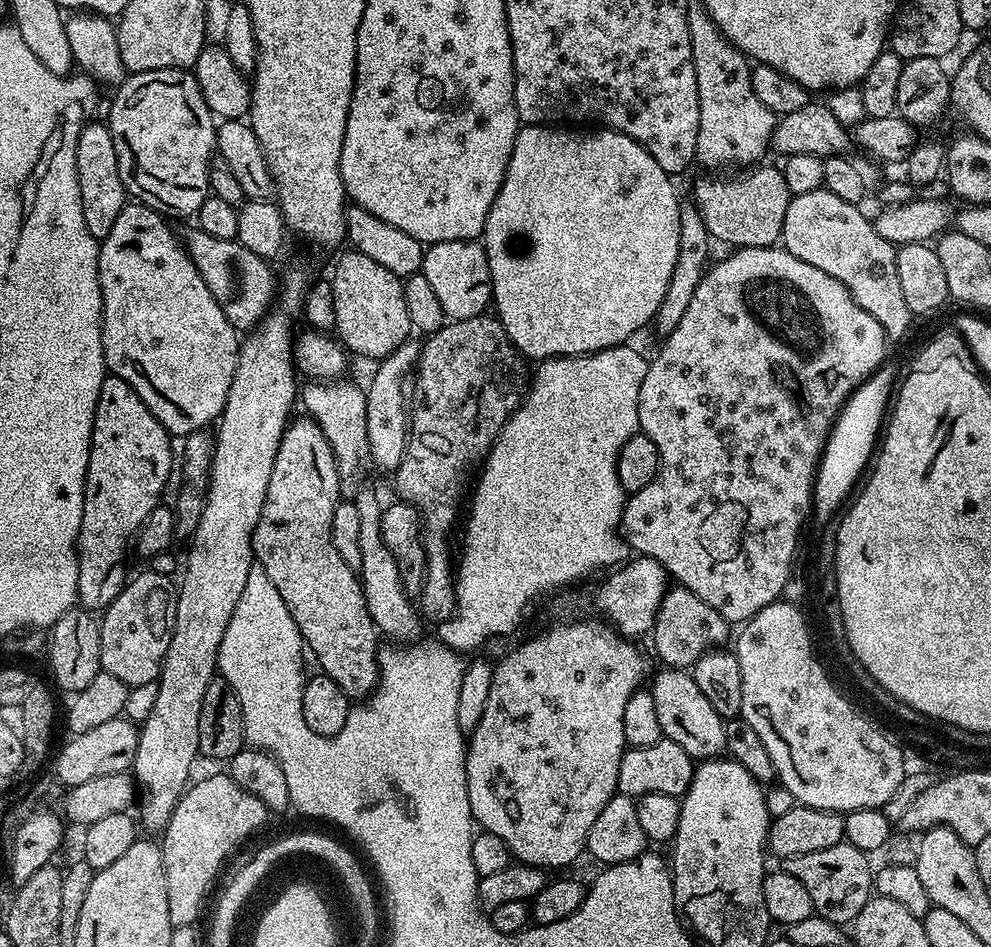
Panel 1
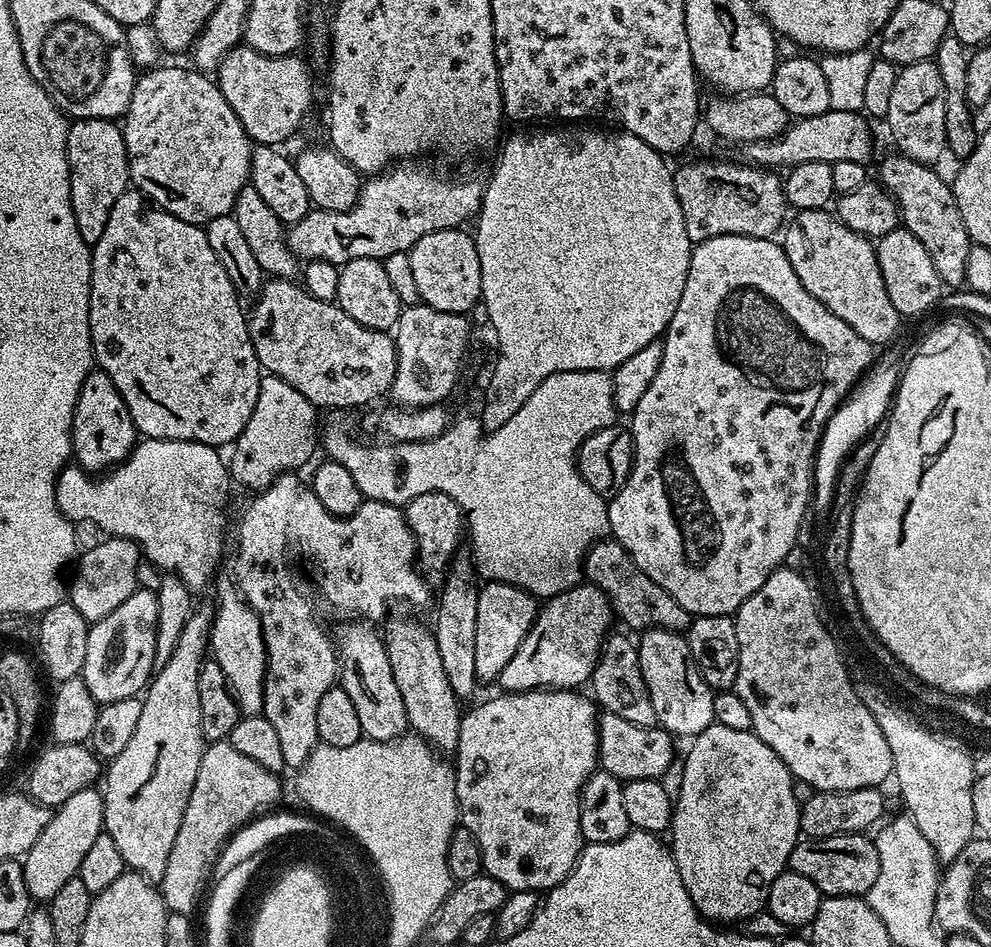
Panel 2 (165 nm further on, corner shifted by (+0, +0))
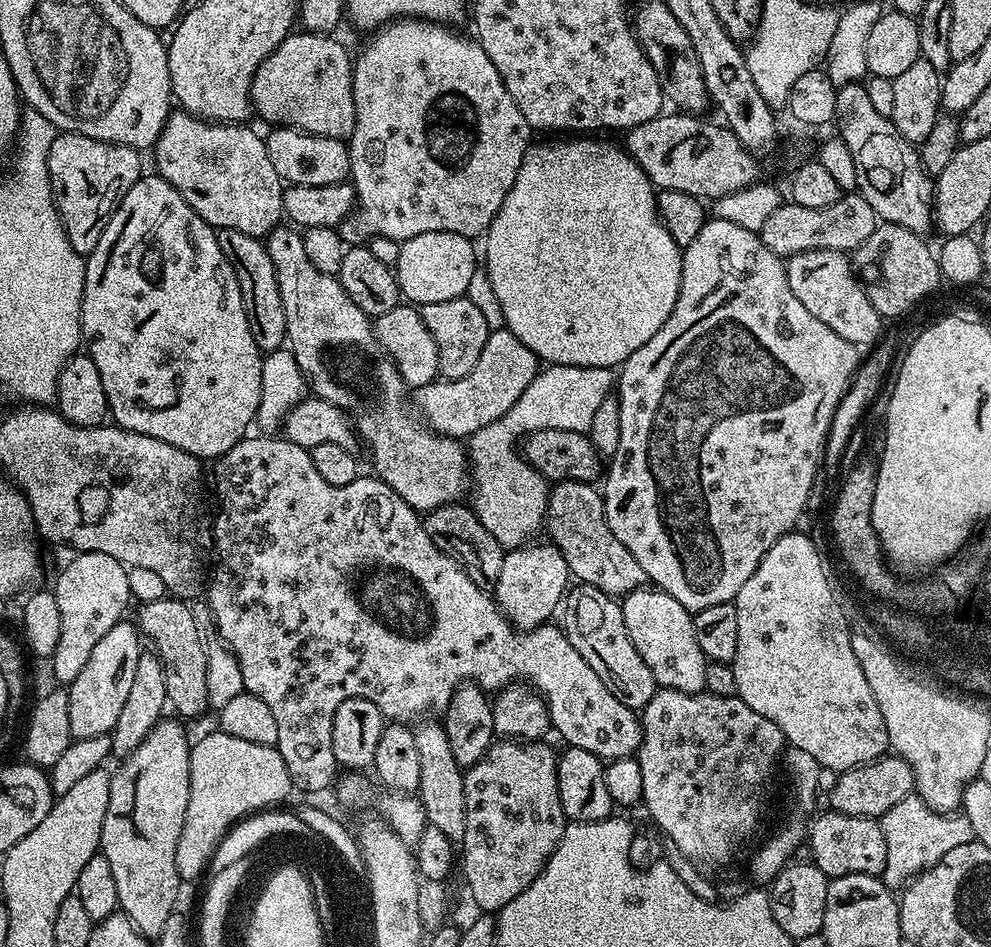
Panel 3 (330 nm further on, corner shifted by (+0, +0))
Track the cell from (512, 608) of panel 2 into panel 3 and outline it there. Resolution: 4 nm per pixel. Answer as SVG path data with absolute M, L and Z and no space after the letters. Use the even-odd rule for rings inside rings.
M529 542L505 551L502 570L498 570L498 578L494 585L497 608L517 630L538 628L541 624L549 623L553 619L552 611L555 608L557 611L570 587L570 573L566 566L566 558L562 558L560 549L550 542L536 543Z

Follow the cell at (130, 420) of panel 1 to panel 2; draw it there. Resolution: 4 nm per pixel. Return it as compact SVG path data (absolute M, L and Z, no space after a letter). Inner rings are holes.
M93 370L86 378L86 382L82 382L82 390L78 394L78 402L74 406L72 456L75 463L89 474L103 474L122 463L132 453L132 449L136 447L137 443L138 433L130 418L130 410L126 410L126 402L122 402L122 394L118 394L114 382L110 382L110 378L105 372Z

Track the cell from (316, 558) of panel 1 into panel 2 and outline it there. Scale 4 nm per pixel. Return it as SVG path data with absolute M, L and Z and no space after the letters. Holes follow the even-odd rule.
M360 618L349 619L349 624L334 632L336 654L340 661L338 686L346 690L354 710L358 714L358 726L367 739L380 742L397 740L409 731L406 718L406 705L402 702L402 693L398 691L398 682L390 670L390 658L384 645L383 635L375 632L371 623Z

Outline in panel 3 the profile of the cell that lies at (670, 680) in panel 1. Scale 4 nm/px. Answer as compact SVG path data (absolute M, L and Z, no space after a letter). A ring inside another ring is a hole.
M645 586L623 597L620 609L622 618L626 618L630 642L634 642L638 654L642 654L642 662L650 666L650 674L654 674L660 688L679 692L704 691L709 661L704 659L702 646L698 646L698 638L694 635L693 613L682 606L678 598L670 598L670 594L655 586Z

